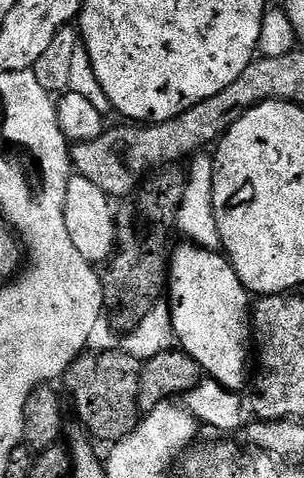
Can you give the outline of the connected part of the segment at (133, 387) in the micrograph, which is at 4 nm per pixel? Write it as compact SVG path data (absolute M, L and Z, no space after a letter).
M88 351L65 371L62 378L63 392L68 392L67 400L70 402L70 409L76 412L75 420L88 430L89 434L97 442L115 443L126 435L136 430L136 426L142 420L140 407L140 371L142 365L136 358L123 351Z

